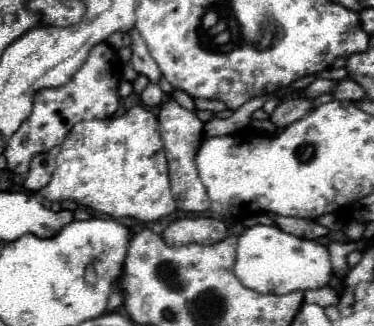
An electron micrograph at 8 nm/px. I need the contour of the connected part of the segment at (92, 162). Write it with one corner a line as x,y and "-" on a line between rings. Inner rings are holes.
134,106
122,116
78,122
68,132
66,140
60,144
58,156
62,158
58,162
58,168
50,184
38,192
42,198
48,198
52,202
69,200
94,213
108,214
112,218
134,218
138,222
156,222
164,216
170,216
176,210
176,202
170,192
168,166
166,166
164,146
160,138
158,118
152,110
144,106

